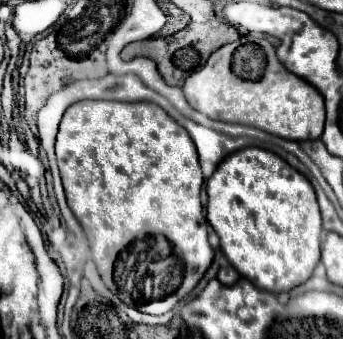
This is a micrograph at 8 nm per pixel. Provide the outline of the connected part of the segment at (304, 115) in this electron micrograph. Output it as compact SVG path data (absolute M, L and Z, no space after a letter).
M243 37L217 49L203 69L185 79L183 91L189 105L211 119L257 127L289 141L319 139L323 133L323 97L305 79L289 73L279 63L275 47L263 37Z

